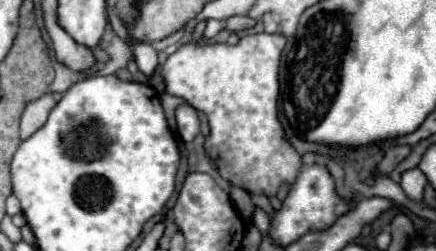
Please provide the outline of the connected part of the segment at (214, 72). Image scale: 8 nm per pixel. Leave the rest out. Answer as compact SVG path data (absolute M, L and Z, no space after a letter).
M254 34L244 36L236 46L228 44L184 44L162 66L166 92L190 102L196 110L204 112L210 122L210 136L206 138L208 154L218 162L224 180L252 192L274 196L280 184L292 184L302 166L300 154L286 140L286 132L278 118L278 64L286 38L282 34Z

